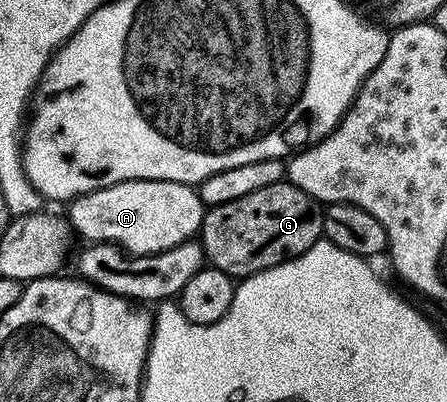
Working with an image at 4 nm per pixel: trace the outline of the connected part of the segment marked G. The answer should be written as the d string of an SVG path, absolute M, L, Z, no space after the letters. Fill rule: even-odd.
M290 182L265 186L265 190L253 190L253 194L245 194L245 198L233 198L233 202L210 205L203 213L201 229L206 263L232 278L246 278L284 264L286 260L305 254L305 250L312 248L324 235L323 215L324 209L320 201L314 200L309 194L305 194L305 190L293 186Z

